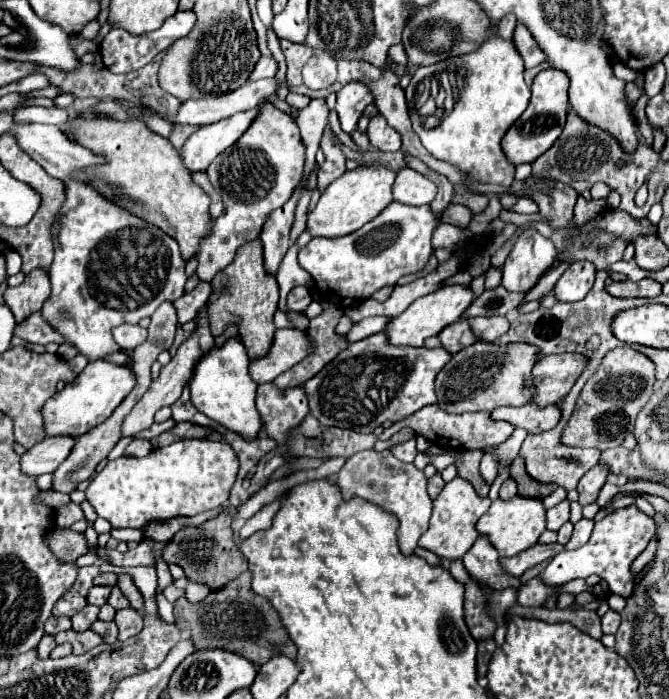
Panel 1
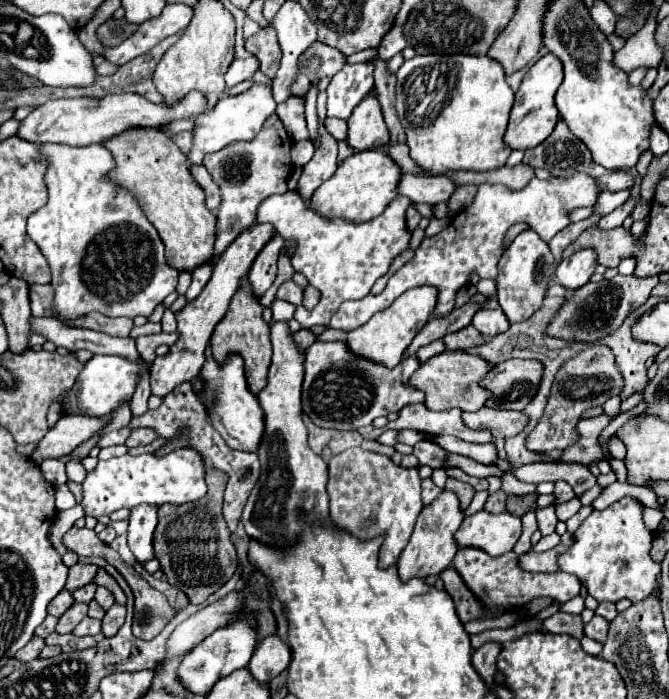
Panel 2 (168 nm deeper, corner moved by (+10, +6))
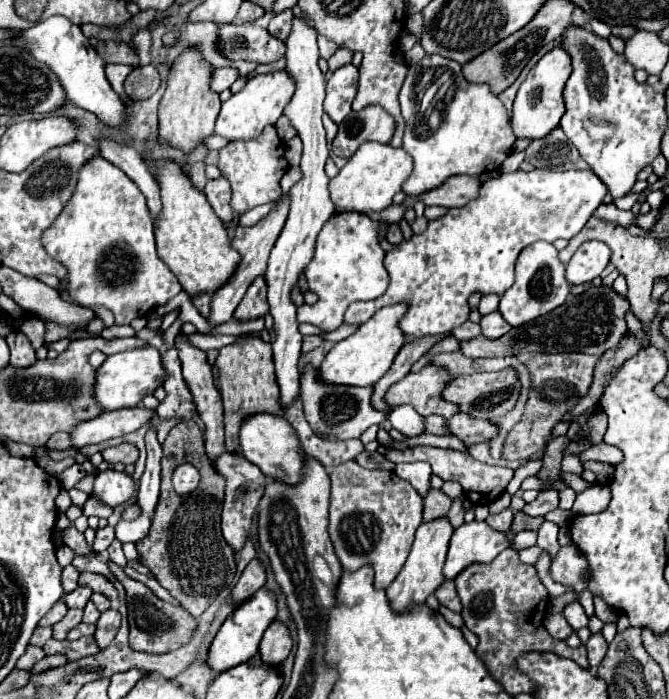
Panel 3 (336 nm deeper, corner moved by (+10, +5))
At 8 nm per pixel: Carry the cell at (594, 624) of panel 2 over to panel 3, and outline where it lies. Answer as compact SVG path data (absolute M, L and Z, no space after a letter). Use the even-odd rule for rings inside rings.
M592 634L590 640L588 640L588 644L586 644L586 650L588 650L588 662L590 662L590 666L596 668L602 662L602 658L606 656L608 644L602 638L602 634Z

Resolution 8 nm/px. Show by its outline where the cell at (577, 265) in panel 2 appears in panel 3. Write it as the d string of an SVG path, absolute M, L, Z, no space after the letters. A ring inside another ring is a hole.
M586 242L576 250L572 260L566 266L566 278L572 284L584 284L592 282L596 276L602 274L602 270L610 262L610 248L602 242Z

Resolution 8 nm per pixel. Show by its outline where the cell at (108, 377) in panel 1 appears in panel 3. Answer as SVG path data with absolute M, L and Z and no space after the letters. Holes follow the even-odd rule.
M142 346L126 352L118 352L106 358L106 362L98 368L96 376L96 398L104 410L118 410L138 406L144 396L154 394L158 386L166 380L166 370L162 366L160 352L152 346Z

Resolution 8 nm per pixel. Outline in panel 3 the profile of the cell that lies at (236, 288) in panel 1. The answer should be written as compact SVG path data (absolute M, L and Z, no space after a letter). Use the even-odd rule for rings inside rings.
M246 338L232 346L224 346L218 354L216 366L220 370L220 394L224 402L224 424L226 424L226 450L240 454L238 430L242 422L252 414L282 414L280 388L276 384L272 346L260 338Z

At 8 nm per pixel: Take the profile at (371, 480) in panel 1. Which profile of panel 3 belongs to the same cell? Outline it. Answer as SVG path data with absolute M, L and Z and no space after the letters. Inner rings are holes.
M354 460L336 466L334 472L332 472L332 476L330 476L330 480L332 480L332 494L330 494L330 526L328 526L328 532L330 532L332 544L334 544L336 556L340 558L340 564L344 566L344 570L350 570L350 572L360 570L362 566L372 566L374 572L376 572L376 576L374 576L376 590L386 590L394 582L394 578L398 576L398 572L402 570L402 566L404 566L404 562L408 558L410 546L414 542L414 532L422 524L422 498L418 498L418 492L410 486L410 482L402 482L402 478L398 478L394 472L388 472L388 470L366 470L366 468L358 466Z

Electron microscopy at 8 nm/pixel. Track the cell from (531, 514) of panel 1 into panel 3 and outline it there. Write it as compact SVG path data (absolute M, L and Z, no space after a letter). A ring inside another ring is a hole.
M486 522L462 524L454 530L444 566L444 578L454 580L466 566L490 564L508 548L508 534L492 530Z

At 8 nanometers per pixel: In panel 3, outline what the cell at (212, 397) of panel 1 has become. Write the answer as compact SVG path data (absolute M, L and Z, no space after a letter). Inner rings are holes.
M256 414L246 418L246 422L240 428L240 448L244 458L256 464L264 476L278 482L286 482L290 486L296 486L302 480L302 446L294 428L284 420L284 416Z

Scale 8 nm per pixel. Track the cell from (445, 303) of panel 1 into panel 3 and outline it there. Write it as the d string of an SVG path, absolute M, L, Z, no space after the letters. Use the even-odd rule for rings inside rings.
M386 306L378 310L368 322L364 322L358 332L348 336L346 340L332 346L332 350L326 354L318 368L318 380L324 384L342 384L342 386L372 386L386 374L386 370L392 366L394 354L404 344L404 334L398 330L398 318L406 312L406 306Z

